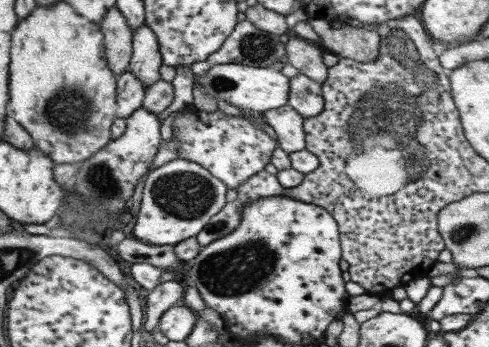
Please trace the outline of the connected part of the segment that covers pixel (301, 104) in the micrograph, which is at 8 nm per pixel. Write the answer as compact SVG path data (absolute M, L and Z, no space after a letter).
M298 73L289 78L286 104L291 106L303 119L315 117L323 109L321 85L311 78Z

